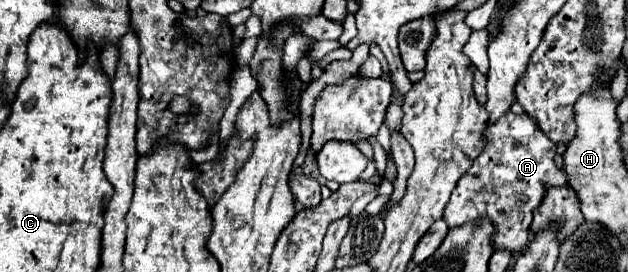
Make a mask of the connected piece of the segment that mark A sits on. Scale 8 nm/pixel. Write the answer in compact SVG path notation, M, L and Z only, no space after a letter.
M527 113L503 115L493 127L489 127L485 137L487 145L483 153L459 179L445 207L443 219L455 229L485 217L495 225L493 249L515 255L527 247L527 229L533 221L533 211L543 203L547 187L571 187L569 175L555 167L555 145Z

